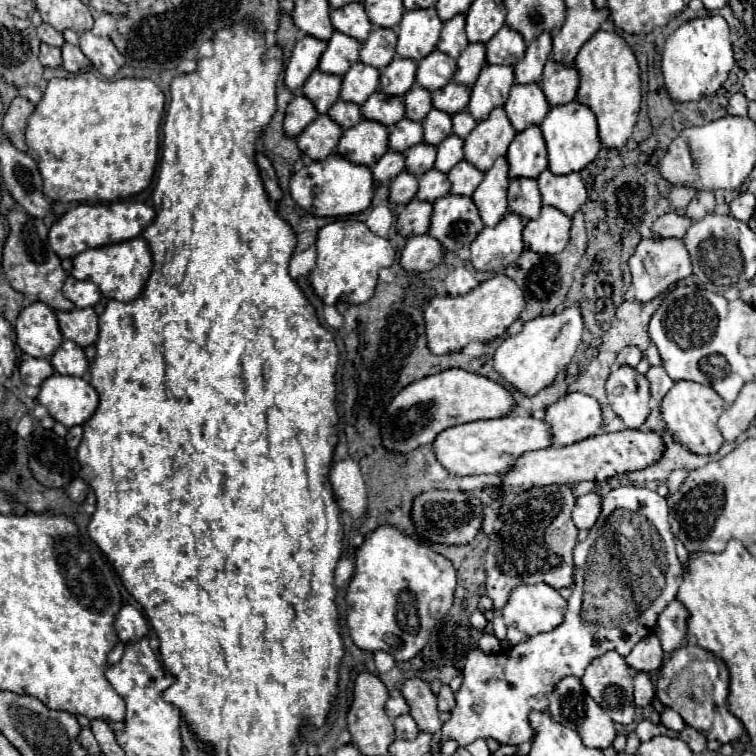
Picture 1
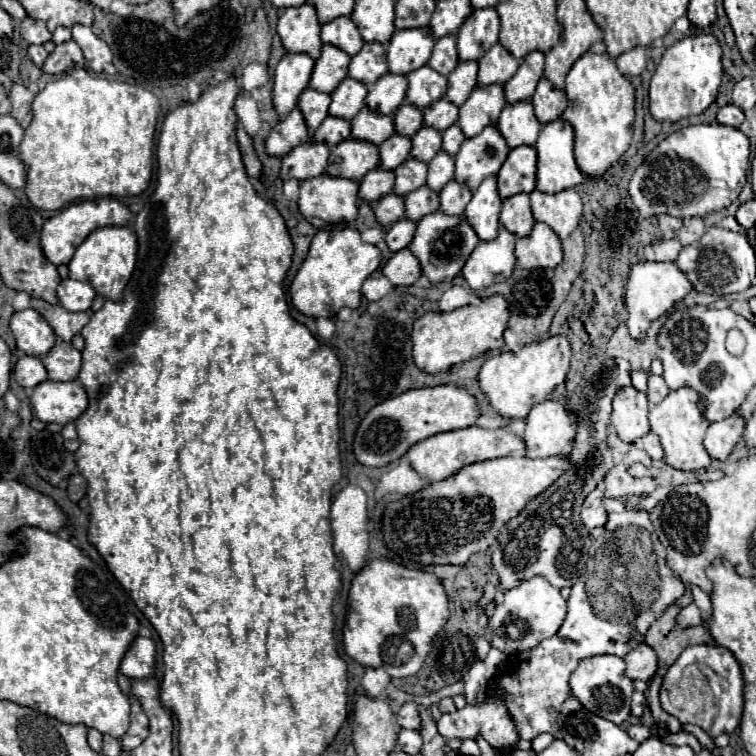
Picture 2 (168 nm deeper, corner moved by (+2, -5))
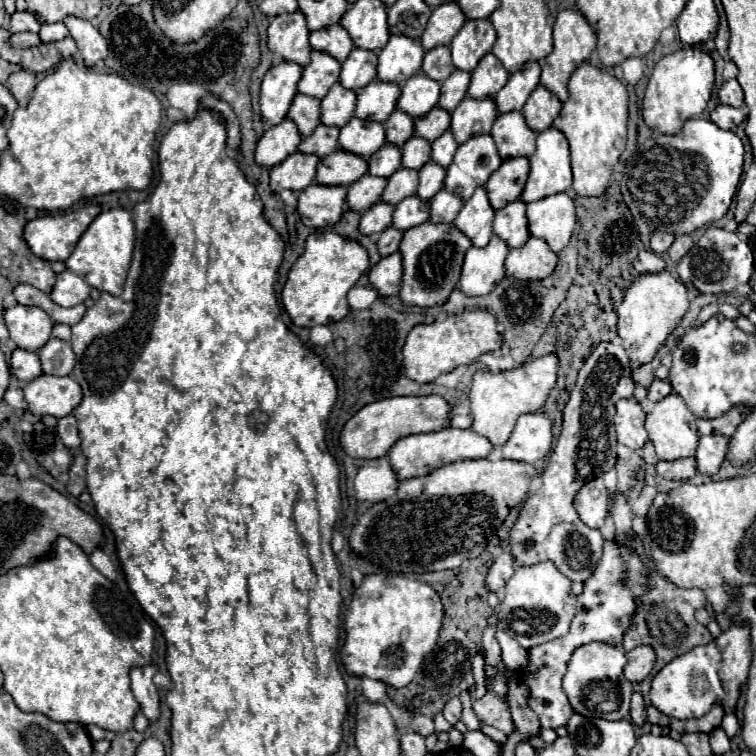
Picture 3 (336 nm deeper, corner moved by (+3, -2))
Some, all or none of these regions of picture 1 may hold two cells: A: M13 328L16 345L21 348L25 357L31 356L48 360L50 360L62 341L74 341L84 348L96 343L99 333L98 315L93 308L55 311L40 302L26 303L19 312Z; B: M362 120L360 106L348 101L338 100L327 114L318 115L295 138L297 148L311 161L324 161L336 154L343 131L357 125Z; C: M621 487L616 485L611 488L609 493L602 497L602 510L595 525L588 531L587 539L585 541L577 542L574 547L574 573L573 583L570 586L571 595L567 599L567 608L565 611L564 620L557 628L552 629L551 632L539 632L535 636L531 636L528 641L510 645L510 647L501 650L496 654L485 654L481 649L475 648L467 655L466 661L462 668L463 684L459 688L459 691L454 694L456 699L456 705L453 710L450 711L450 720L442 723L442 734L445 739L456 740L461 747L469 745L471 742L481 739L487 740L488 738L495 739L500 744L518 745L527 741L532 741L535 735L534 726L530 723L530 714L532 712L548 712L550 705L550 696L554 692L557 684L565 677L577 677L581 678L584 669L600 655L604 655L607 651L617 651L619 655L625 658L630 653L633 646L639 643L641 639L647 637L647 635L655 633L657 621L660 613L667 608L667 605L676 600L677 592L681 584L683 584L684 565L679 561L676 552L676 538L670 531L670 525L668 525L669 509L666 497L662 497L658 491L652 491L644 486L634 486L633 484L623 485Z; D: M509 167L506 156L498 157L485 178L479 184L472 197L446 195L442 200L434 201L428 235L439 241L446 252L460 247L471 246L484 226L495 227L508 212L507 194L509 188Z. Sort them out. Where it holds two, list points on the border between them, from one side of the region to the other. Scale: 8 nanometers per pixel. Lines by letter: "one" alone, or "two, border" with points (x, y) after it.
A: two, border (56, 311), (58, 329), (64, 339)
B: two, border (325, 114), (328, 114), (344, 129)
C: one
D: two, border (472, 197), (472, 202), (484, 225)

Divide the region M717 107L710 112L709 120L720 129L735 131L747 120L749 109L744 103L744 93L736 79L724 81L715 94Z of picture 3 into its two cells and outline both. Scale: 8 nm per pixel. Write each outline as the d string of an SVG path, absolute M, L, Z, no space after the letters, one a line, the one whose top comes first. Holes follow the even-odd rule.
M736 79L724 81L715 97L718 99L719 104L731 105L732 107L745 105L742 87L740 87L740 83Z
M718 103L717 107L710 112L709 120L720 129L735 131L738 125L747 120L748 113L749 109L745 105L732 107Z

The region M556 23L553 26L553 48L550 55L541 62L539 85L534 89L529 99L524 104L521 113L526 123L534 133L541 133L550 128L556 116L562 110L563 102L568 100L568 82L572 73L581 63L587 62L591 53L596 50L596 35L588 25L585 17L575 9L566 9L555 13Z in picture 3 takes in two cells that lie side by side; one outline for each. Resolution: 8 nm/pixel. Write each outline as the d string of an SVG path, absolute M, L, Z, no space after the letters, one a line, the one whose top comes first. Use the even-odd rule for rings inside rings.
M566 9L555 13L556 23L553 26L553 48L550 55L541 62L541 74L539 84L546 87L550 93L556 95L561 102L568 100L568 82L572 73L581 63L587 62L591 53L596 50L596 35L592 27L588 25L585 17L575 9Z
M538 85L524 104L521 113L534 133L550 128L556 116L562 110L563 102L542 85Z

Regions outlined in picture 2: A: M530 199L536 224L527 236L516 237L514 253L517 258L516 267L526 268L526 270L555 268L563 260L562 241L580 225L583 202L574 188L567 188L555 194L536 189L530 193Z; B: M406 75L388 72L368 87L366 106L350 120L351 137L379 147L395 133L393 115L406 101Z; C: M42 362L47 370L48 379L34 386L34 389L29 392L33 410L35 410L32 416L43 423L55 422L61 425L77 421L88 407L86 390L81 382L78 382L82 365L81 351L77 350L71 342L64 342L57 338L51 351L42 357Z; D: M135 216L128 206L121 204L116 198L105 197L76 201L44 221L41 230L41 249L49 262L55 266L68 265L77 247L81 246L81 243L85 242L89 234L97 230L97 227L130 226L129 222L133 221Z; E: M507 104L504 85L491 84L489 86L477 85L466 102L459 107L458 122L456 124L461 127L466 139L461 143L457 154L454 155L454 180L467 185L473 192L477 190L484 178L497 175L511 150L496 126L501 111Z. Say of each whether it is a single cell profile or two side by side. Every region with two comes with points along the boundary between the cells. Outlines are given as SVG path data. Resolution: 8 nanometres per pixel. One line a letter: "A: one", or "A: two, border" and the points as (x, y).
A: two, border (536, 222), (542, 221), (547, 224), (561, 241)
B: two, border (366, 106), (379, 113), (392, 117)
C: two, border (47, 379), (59, 381), (77, 380)
D: one
E: two, border (495, 125), (487, 125), (475, 135), (466, 138)

